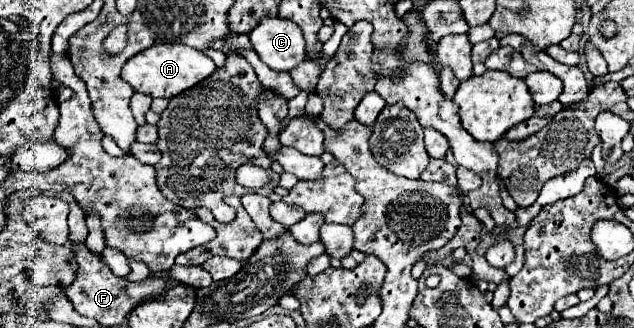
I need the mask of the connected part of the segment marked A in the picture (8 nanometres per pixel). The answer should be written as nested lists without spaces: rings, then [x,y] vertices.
[[[155,44],[123,64],[121,78],[133,86],[135,92],[149,94],[151,98],[173,98],[179,92],[199,84],[215,70],[215,64],[203,52],[183,44]]]

